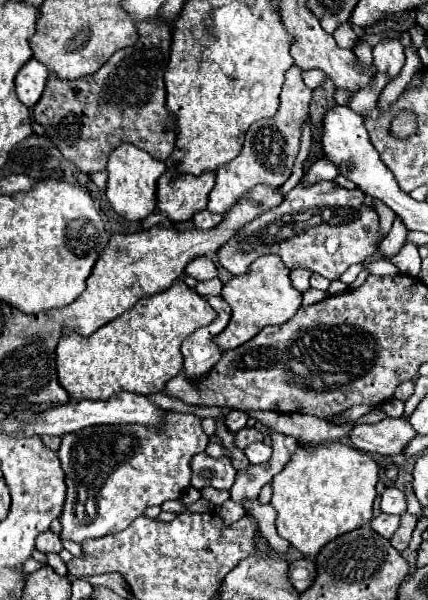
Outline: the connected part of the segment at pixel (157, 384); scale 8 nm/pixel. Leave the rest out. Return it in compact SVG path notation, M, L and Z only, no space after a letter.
M177 280L171 288L139 302L101 326L89 338L75 332L63 334L57 344L57 376L73 402L109 400L117 392L155 394L161 392L177 372L183 370L181 342L197 328L209 326L215 310L203 296L193 292L185 282Z

